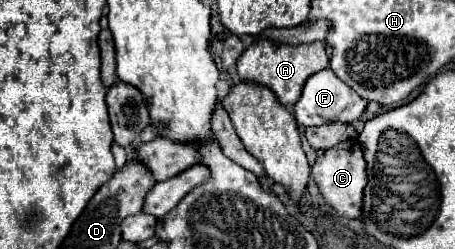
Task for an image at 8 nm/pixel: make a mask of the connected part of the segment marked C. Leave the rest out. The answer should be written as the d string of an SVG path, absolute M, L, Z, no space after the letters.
M356 140L340 142L328 148L322 156L318 156L312 166L312 178L318 184L318 190L328 206L332 206L342 216L358 218L362 206L362 190L366 186L366 162L362 156L362 148Z

